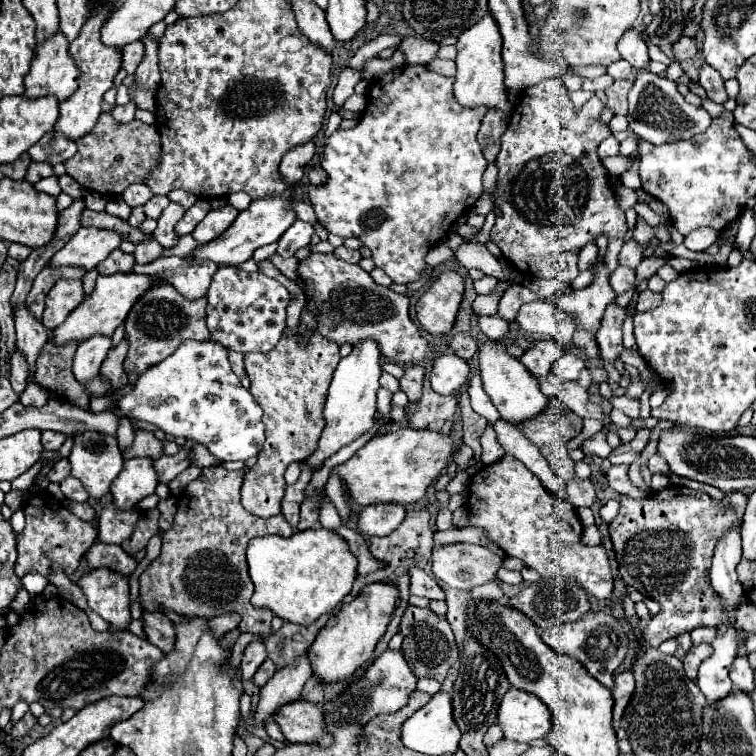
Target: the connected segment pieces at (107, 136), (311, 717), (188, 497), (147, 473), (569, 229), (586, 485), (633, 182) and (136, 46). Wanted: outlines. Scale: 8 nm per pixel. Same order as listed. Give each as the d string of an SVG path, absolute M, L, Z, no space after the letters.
M103 112L97 126L93 126L93 130L83 138L75 140L75 144L77 154L65 162L67 174L85 190L103 196L119 196L127 186L143 182L161 154L161 140L155 126L143 124L141 120L133 120L121 126L119 122L113 122L109 112Z
M299 699L281 706L273 714L273 722L279 724L287 742L315 742L329 746L331 736L323 730L321 708L313 702Z
M223 466L203 468L201 476L187 484L177 500L177 514L173 526L163 534L161 554L145 568L139 578L141 604L145 610L159 610L165 606L177 614L189 616L215 616L237 612L241 614L241 632L271 634L273 614L265 608L251 604L253 582L247 574L245 550L251 538L277 534L293 534L291 524L283 514L271 518L259 518L249 514L241 506L241 482L243 470L229 472Z
M131 458L125 460L123 470L117 480L113 480L111 494L117 508L131 510L143 496L155 492L159 476L153 468L151 458Z
M549 78L529 86L509 118L509 126L501 138L501 152L497 156L499 176L493 196L493 212L497 220L491 230L491 240L523 274L537 278L559 278L565 284L571 284L579 274L577 254L587 242L597 240L599 234L605 234L607 238L625 238L629 230L625 224L625 214L619 210L615 192L609 186L609 174L597 156L599 142L611 136L609 128L599 122L601 108L601 100L593 96L581 112L575 114L563 82Z
M575 476L569 482L565 482L565 498L575 508L591 506L595 502L595 488L591 480L581 480Z
M633 164L633 166L631 166L627 172L623 172L623 174L619 176L619 182L621 182L623 186L627 186L627 188L633 188L633 190L641 188L641 178L639 178L637 166Z
M131 42L129 46L125 46L121 50L123 54L123 60L121 60L121 68L127 72L127 74L133 74L135 68L139 66L139 62L143 60L143 44L141 42Z

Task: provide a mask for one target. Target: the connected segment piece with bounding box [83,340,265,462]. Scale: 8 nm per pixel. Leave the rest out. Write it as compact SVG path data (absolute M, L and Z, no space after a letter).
M205 340L205 342L183 342L169 358L163 362L151 366L141 374L141 378L135 382L133 390L129 394L117 396L111 390L109 380L103 374L97 374L97 378L89 384L83 384L87 394L91 396L109 396L113 398L115 406L127 416L135 420L145 420L161 428L165 434L173 436L185 436L187 440L195 440L203 446L209 448L213 456L217 456L223 462L229 460L247 460L251 456L257 456L263 442L265 442L265 426L263 426L263 410L261 406L253 400L251 392L245 390L239 382L239 378L233 374L231 364L229 364L229 350L215 340Z

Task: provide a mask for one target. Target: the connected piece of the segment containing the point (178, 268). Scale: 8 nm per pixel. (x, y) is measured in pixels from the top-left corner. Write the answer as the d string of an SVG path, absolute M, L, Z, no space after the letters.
M157 258L149 264L135 264L133 272L139 274L161 274L165 280L173 282L175 290L189 300L203 298L207 294L209 282L217 266L213 262L193 264L189 258Z

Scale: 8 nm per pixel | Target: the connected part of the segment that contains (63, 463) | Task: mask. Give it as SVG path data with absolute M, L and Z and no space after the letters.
M59 460L59 462L55 462L55 464L49 468L47 478L49 478L51 482L61 482L61 480L67 478L69 474L71 474L71 470L69 470L69 462L67 462L67 460Z

